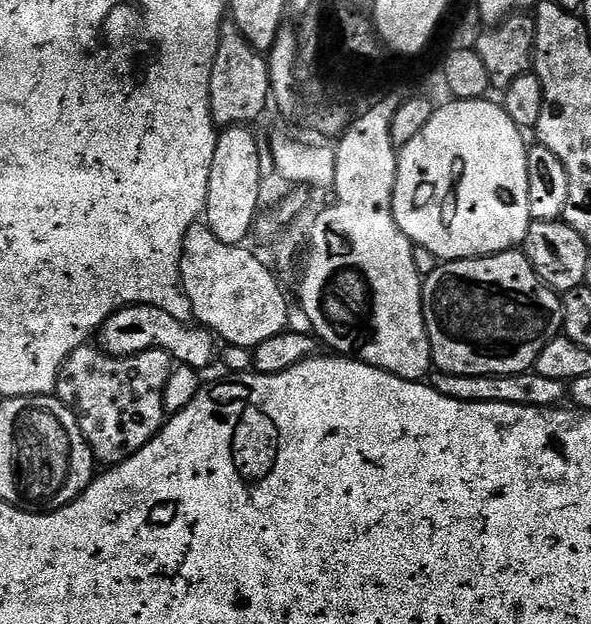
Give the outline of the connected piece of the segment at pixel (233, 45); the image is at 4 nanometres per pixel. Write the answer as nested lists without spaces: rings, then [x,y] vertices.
[[[232,22],[221,26],[221,41],[217,43],[217,53],[211,70],[209,101],[213,123],[221,130],[253,126],[264,114],[265,107],[271,104],[268,59],[249,45]]]

